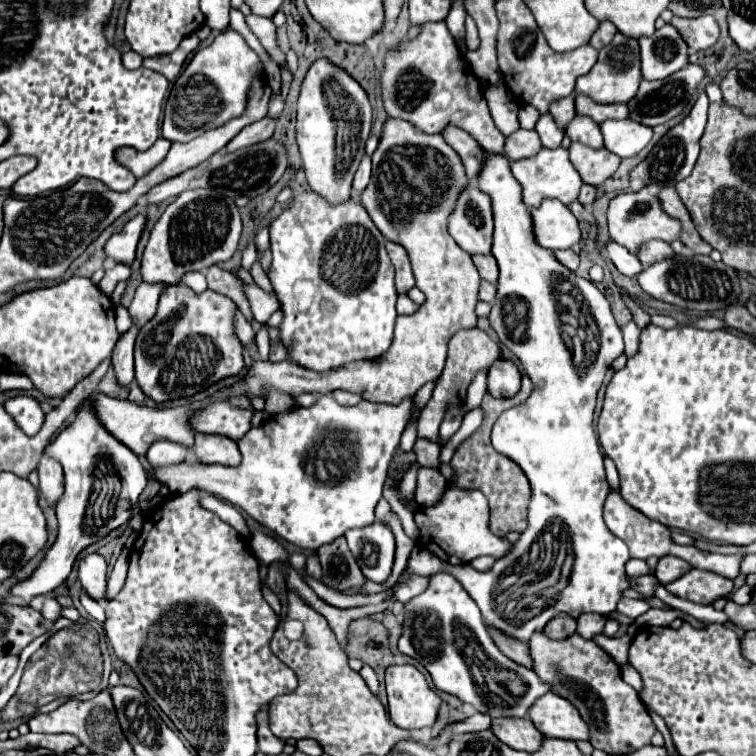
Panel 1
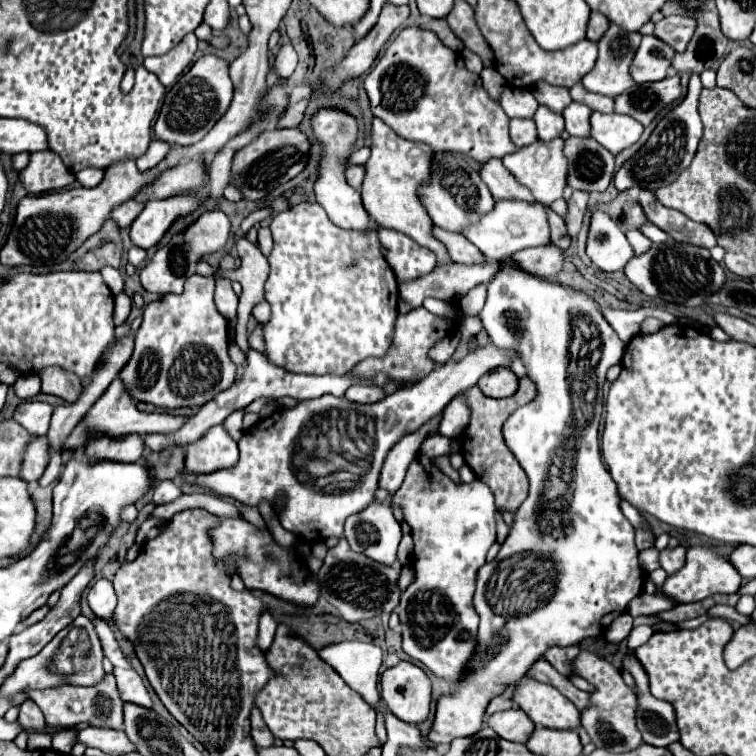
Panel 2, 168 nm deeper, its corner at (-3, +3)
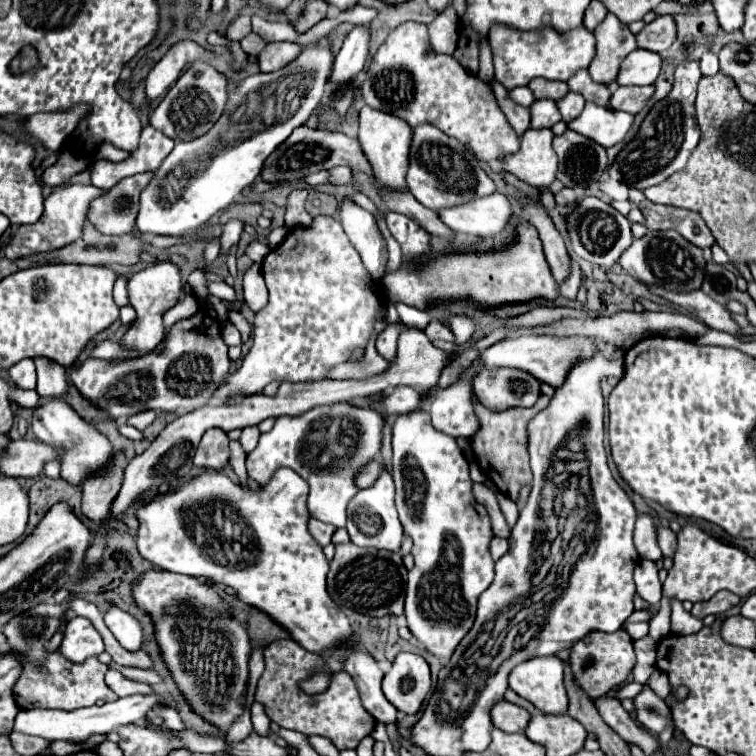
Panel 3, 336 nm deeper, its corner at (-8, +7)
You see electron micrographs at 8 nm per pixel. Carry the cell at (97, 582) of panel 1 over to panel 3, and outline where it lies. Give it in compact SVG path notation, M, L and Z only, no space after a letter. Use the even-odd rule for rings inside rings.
M105 601L105 625L111 629L115 639L129 651L135 651L141 647L143 633L141 625L133 619L129 613L121 611L113 601Z

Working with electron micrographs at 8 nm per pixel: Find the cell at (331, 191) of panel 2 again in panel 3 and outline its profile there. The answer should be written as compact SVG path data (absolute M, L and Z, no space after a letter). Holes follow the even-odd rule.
M343 197L337 205L339 221L353 243L353 247L359 251L365 269L377 277L377 281L385 275L385 263L387 263L387 245L385 239L377 227L375 217L359 207L349 197Z

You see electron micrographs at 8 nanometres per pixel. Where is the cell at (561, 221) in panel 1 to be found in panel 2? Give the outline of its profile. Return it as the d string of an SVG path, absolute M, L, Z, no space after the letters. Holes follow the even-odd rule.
M496 201L494 209L484 213L478 223L466 225L462 235L472 241L488 259L502 259L526 247L546 245L550 239L550 225L546 217L546 209L542 203L522 203L522 201Z

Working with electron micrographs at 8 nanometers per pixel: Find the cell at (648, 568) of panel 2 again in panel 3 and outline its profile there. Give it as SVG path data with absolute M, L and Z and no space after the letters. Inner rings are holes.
M641 559L635 569L635 585L637 593L651 605L657 607L661 599L661 581L657 577L657 563Z

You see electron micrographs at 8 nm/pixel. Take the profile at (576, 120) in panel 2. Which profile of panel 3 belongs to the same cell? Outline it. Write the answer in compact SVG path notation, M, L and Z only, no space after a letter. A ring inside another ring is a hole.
M567 93L561 101L557 101L557 107L559 107L565 123L577 119L581 115L583 105L585 105L585 99L579 93Z

